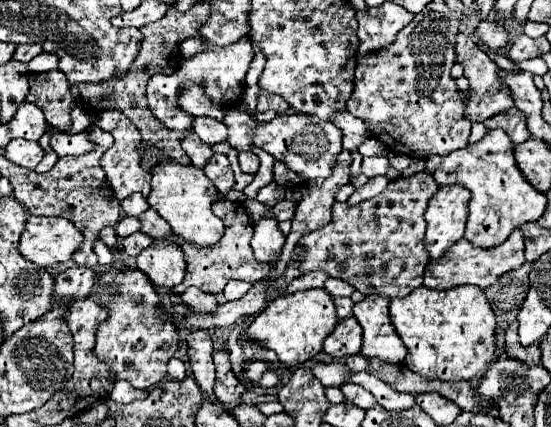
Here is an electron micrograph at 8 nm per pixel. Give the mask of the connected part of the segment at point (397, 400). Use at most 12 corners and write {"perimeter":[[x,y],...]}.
{"perimeter":[[368,371],[352,373],[348,383],[358,383],[388,411],[408,409],[412,395],[392,389]]}

